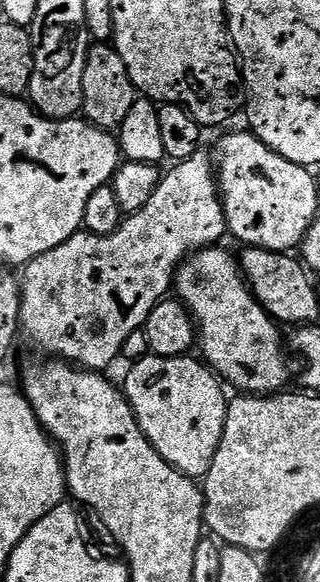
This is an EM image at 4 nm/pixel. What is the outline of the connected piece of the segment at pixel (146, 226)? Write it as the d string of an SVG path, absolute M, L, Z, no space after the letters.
M203 150L195 151L189 159L181 159L169 171L165 170L160 184L152 190L150 201L146 201L140 211L131 212L114 233L71 235L62 245L26 264L20 315L23 338L45 351L48 354L45 356L59 357L97 373L107 372L107 367L121 358L130 333L141 330L152 310L169 294L180 264L197 251L217 246L228 231L218 175L213 160L204 154Z

